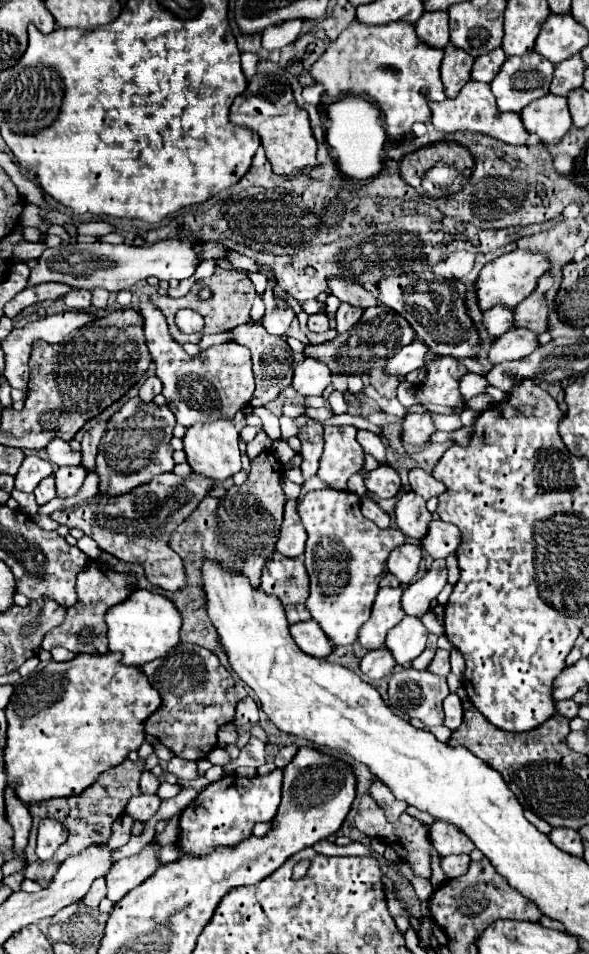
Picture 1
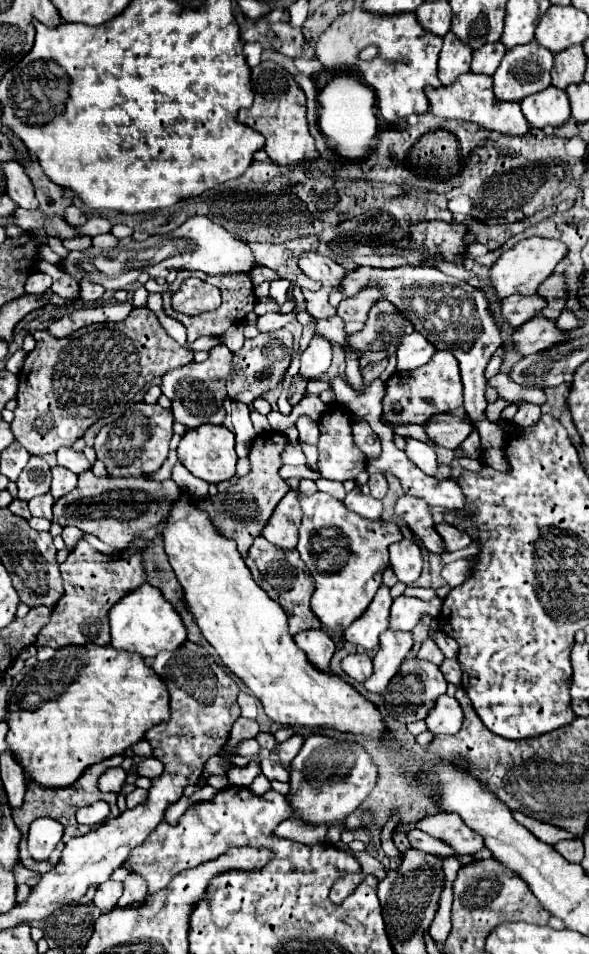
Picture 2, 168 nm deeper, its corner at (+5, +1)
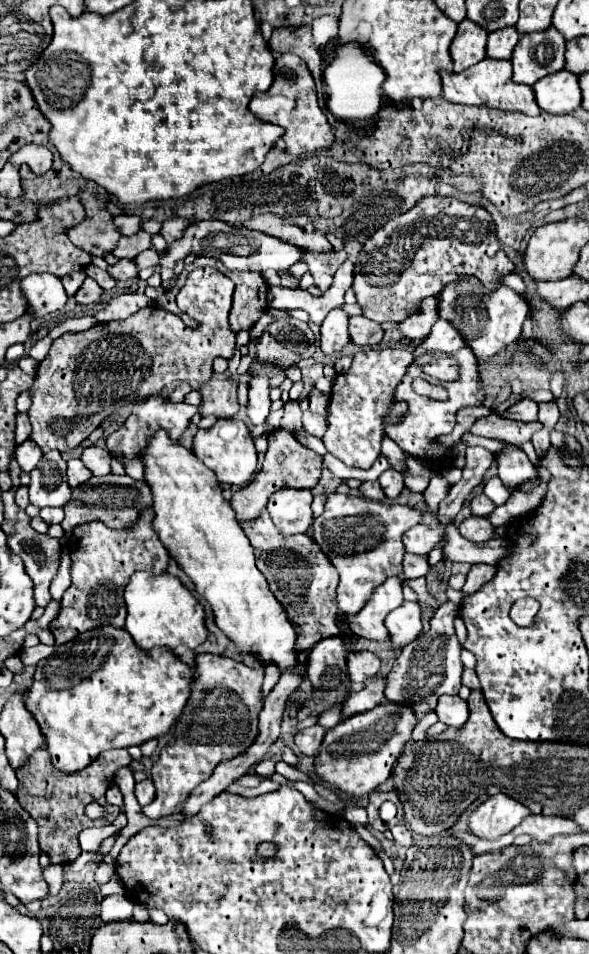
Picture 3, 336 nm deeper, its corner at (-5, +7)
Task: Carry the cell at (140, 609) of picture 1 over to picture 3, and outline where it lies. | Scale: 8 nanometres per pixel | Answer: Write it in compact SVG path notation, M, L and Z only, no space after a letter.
M136 571L124 591L126 601L126 625L124 629L134 637L134 643L140 649L152 647L170 647L176 649L184 645L196 649L206 641L208 631L204 627L204 607L192 597L192 593L170 573L150 575L146 571Z

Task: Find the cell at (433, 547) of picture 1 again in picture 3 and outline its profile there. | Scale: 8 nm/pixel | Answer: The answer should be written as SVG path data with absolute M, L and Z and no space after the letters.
M468 517L458 525L458 531L464 539L474 543L486 543L494 535L494 527L484 517Z

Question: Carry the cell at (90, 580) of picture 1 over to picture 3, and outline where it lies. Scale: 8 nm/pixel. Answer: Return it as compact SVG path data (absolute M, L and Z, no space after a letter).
M148 509L138 517L138 525L134 529L110 529L100 521L78 525L72 531L68 541L68 551L72 557L72 585L66 589L62 597L60 615L50 623L50 631L56 639L56 645L62 645L76 635L102 627L112 625L122 629L126 617L124 605L124 589L134 571L148 571L154 575L162 575L168 569L170 553L164 543L158 539L158 533L152 529L154 513Z

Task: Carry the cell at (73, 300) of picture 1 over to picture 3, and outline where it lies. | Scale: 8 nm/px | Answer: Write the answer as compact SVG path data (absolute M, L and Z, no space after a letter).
M80 269L80 271L74 271L74 273L66 275L66 277L62 277L62 285L64 285L64 289L66 289L68 297L72 297L72 295L80 289L80 285L82 285L84 277L86 277L86 273L84 273L82 269Z

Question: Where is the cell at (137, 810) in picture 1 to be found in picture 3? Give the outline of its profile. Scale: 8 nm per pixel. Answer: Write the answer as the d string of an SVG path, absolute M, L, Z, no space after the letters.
M144 779L144 781L136 783L134 795L136 795L136 799L138 799L140 805L148 805L154 799L154 783L150 779Z

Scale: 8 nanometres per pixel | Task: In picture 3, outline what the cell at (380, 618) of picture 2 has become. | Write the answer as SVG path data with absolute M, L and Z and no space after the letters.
M390 577L386 583L382 583L376 591L374 597L366 603L366 609L362 613L356 613L354 617L348 619L350 629L364 639L372 641L386 641L388 639L388 629L384 625L386 615L402 605L402 579L400 577Z

